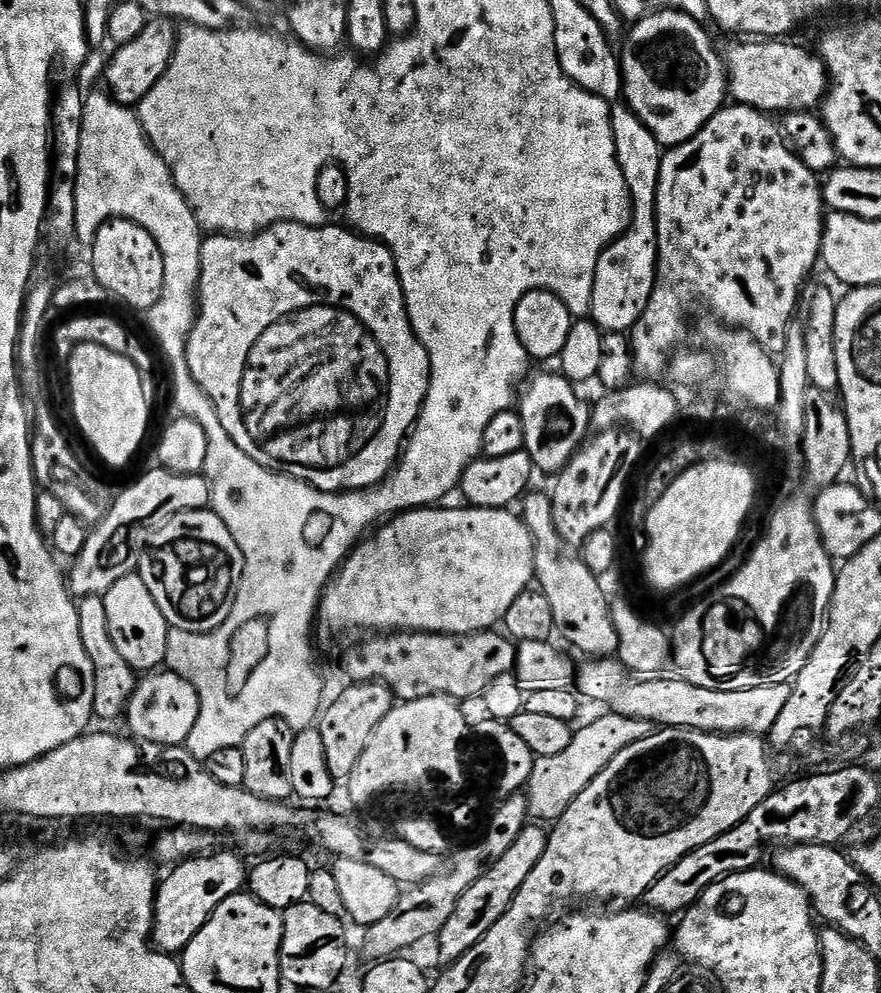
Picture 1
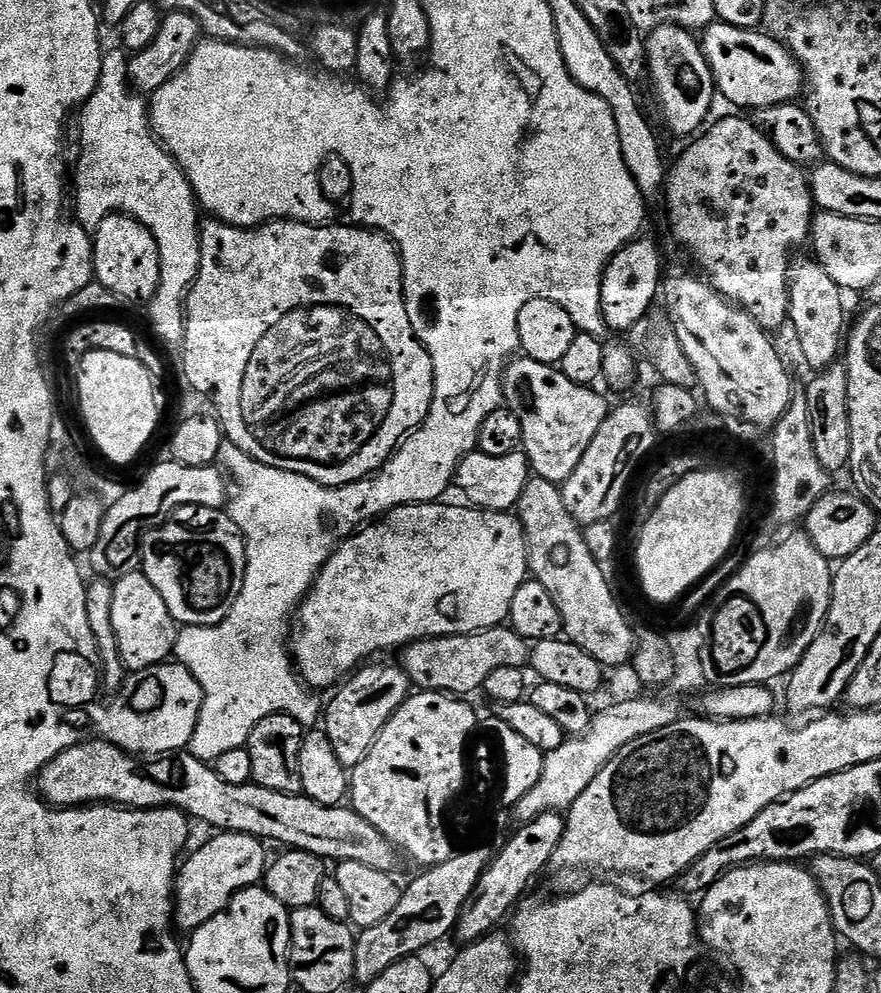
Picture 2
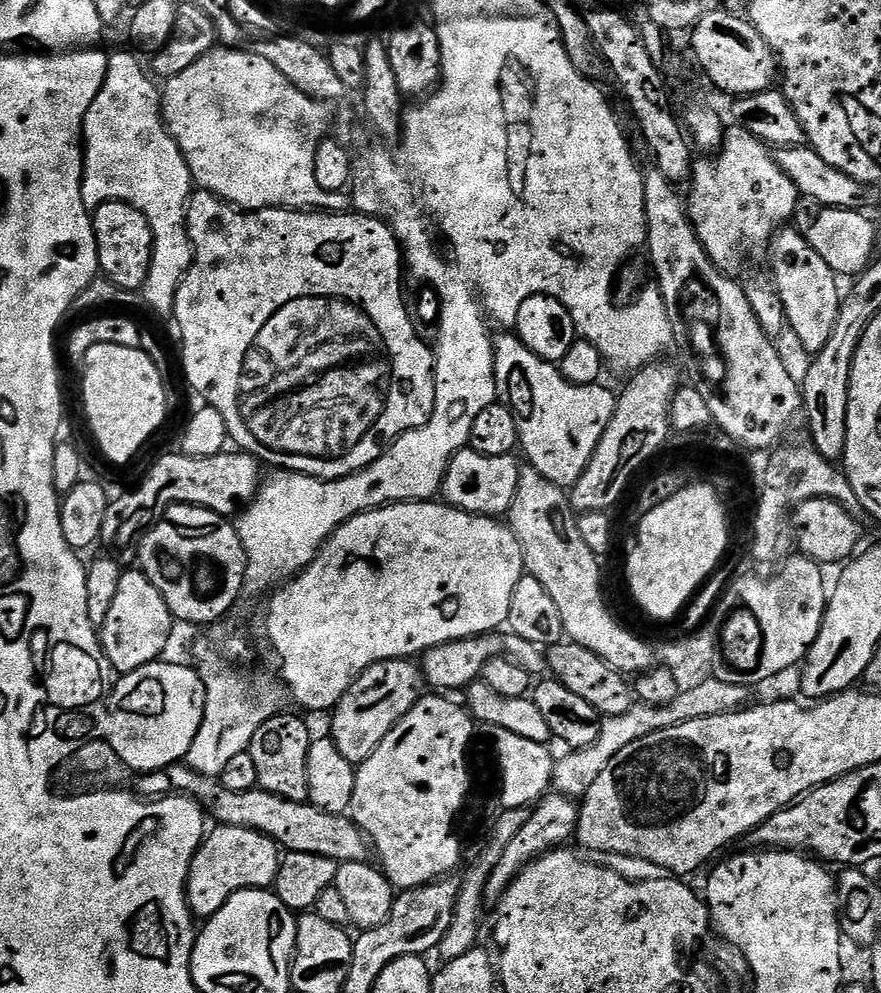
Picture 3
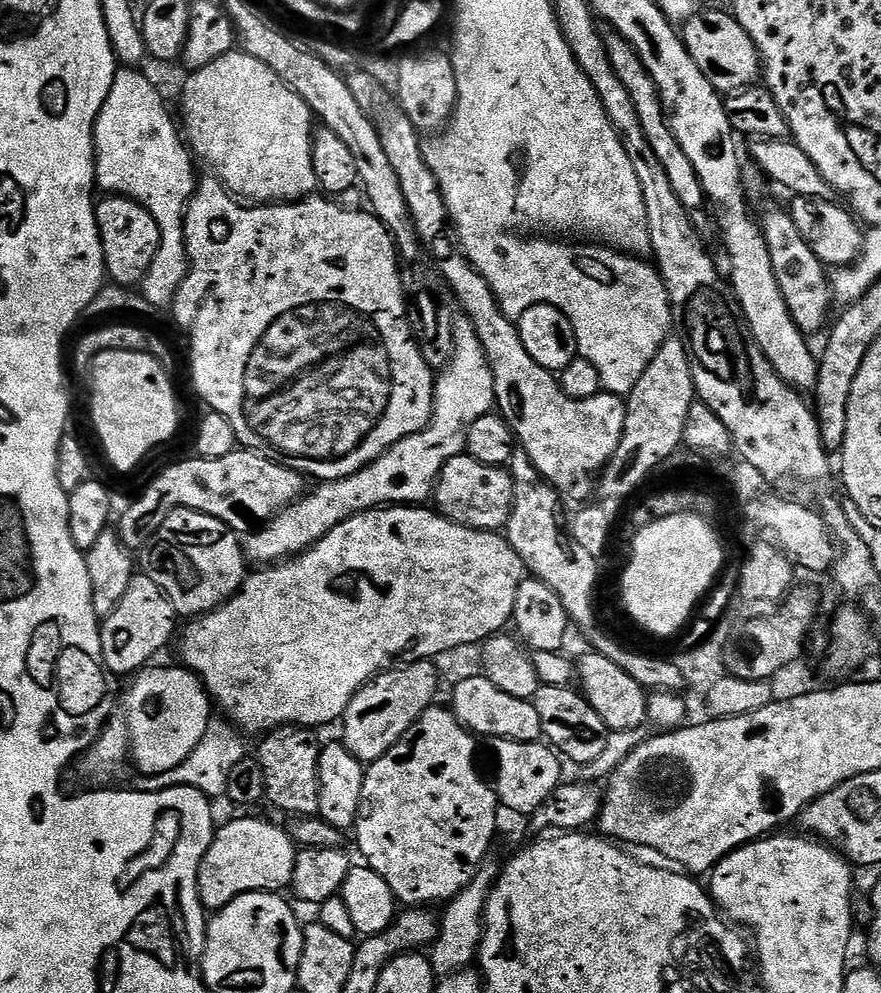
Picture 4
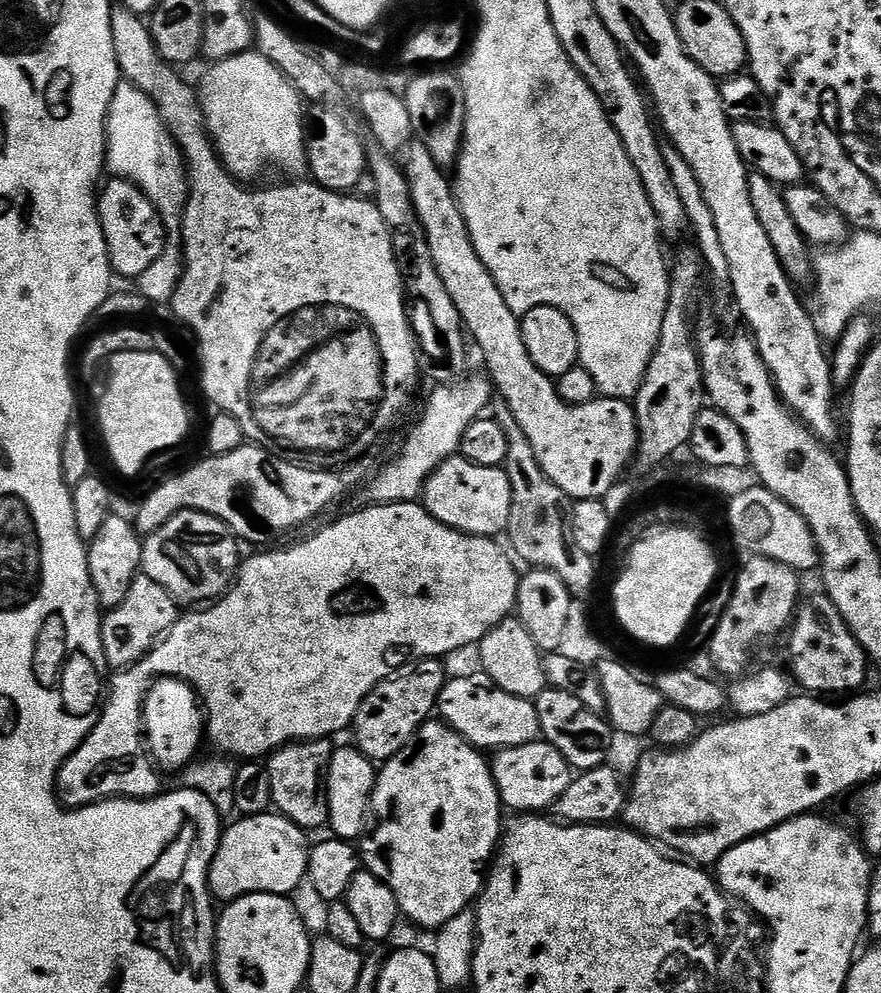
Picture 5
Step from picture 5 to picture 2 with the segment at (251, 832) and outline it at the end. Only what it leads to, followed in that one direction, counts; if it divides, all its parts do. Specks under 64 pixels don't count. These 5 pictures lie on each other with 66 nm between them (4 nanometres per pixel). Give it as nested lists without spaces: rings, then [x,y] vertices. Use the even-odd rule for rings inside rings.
[[[220,832],[219,834],[213,836],[216,837],[214,837],[213,840],[206,841],[205,844],[202,845],[201,848],[189,858],[189,860],[187,857],[187,859],[185,859],[183,863],[179,865],[176,874],[176,891],[174,893],[174,924],[179,931],[181,928],[185,934],[191,934],[195,932],[197,928],[201,928],[201,926],[203,926],[206,922],[210,922],[210,918],[214,918],[217,914],[219,914],[220,911],[224,909],[225,906],[227,906],[227,904],[229,904],[234,894],[238,894],[247,888],[257,887],[257,885],[263,881],[264,873],[270,863],[270,856],[267,856],[267,854],[264,853],[265,845],[261,843],[261,841],[257,840],[254,836],[247,836],[241,832]]]

